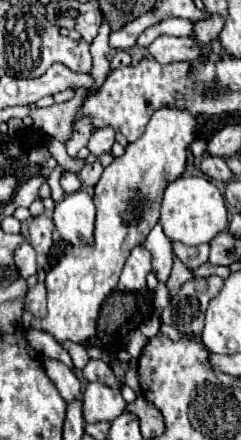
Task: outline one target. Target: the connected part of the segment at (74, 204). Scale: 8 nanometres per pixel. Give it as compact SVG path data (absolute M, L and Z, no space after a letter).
M79 190L75 194L65 196L55 206L53 222L65 242L69 244L89 242L93 236L93 222L95 222L95 204L91 194Z

